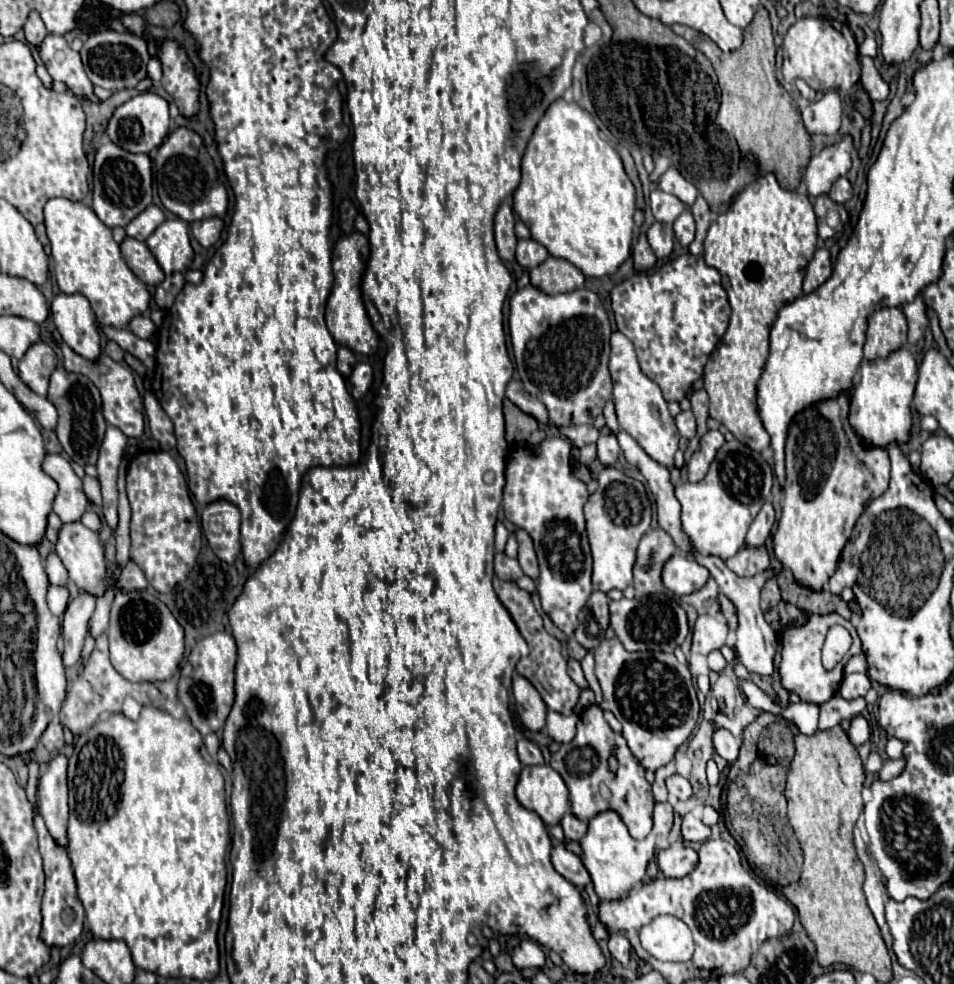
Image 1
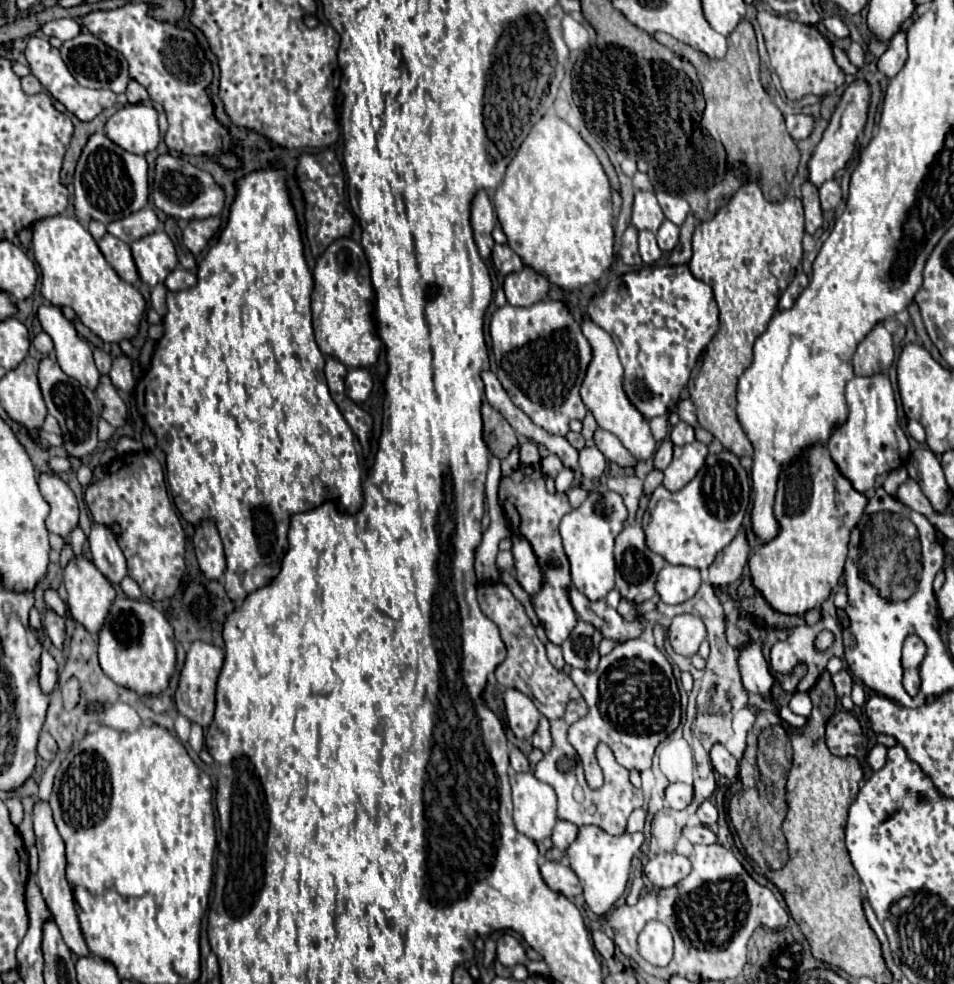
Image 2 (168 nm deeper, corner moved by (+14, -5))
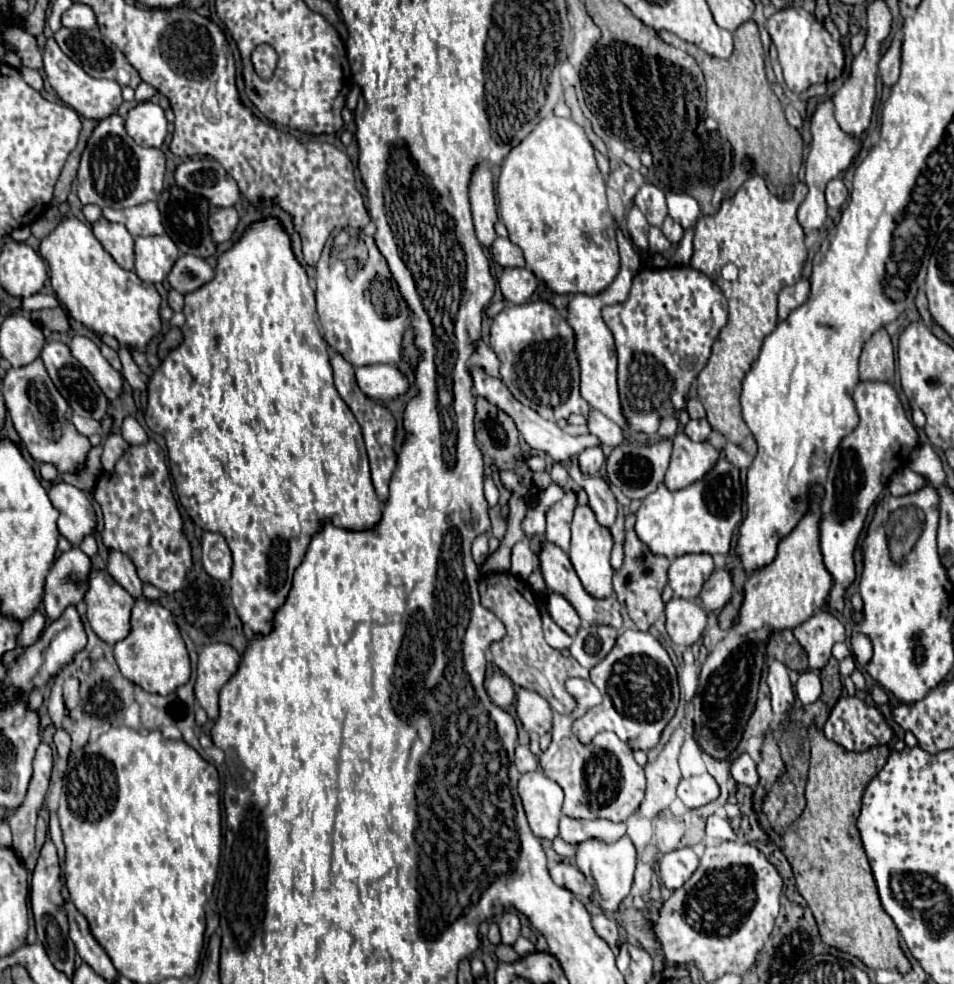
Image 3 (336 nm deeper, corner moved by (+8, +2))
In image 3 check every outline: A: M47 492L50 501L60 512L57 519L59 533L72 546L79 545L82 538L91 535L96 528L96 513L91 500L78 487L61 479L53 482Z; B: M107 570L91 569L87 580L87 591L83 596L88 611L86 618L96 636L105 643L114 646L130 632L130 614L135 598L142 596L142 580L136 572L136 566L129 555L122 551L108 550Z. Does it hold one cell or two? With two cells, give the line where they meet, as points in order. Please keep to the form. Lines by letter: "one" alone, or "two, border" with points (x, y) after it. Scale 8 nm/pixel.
A: one
B: two, border (107, 570), (119, 584), (135, 597)

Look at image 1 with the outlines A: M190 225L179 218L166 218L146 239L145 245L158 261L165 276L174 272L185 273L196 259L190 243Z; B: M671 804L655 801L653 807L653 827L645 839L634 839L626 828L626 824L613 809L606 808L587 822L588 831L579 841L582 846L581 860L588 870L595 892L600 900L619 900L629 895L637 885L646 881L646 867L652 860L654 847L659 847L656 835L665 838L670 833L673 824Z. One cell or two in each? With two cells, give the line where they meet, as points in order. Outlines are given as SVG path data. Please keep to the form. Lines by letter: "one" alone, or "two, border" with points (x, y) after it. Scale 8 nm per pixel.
A: one
B: one

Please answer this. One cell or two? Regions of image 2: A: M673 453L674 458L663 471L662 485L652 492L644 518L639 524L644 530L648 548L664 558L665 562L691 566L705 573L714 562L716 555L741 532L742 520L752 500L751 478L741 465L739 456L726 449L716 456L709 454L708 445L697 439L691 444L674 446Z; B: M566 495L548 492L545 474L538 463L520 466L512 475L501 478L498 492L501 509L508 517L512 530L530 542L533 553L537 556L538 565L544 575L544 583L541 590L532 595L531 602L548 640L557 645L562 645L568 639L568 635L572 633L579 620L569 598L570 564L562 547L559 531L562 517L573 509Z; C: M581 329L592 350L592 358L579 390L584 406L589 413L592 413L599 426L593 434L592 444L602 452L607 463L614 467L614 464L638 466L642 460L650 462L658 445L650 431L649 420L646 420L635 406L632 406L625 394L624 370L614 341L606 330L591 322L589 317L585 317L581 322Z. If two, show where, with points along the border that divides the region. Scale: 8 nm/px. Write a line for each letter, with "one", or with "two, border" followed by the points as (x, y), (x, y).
A: two, border (709, 454), (693, 478), (680, 489), (669, 491), (661, 485)
B: one
C: two, border (598, 427), (610, 431), (638, 463)

